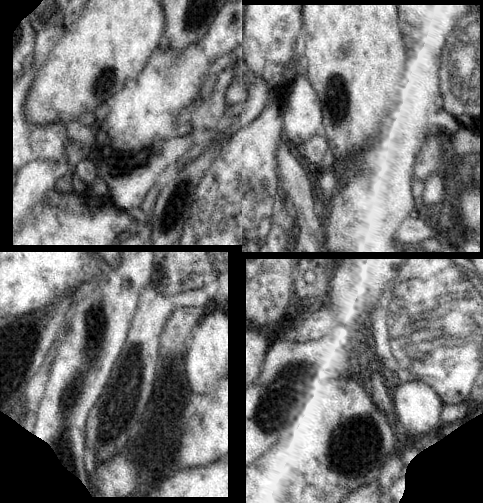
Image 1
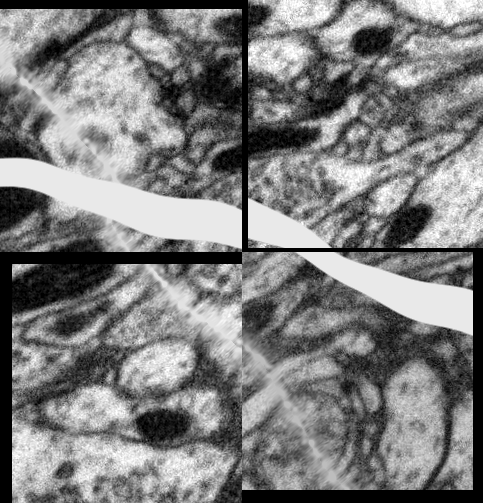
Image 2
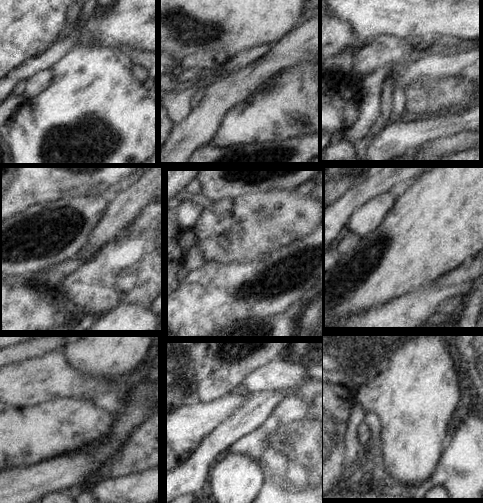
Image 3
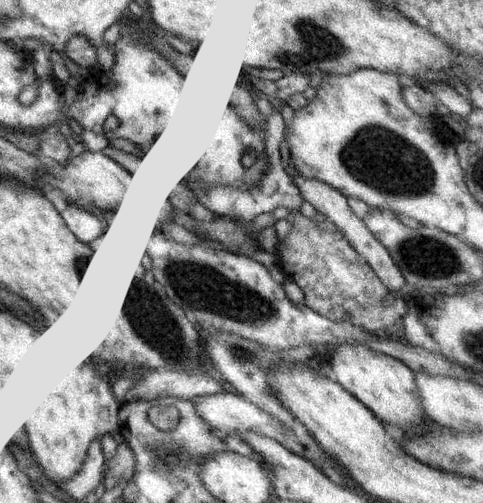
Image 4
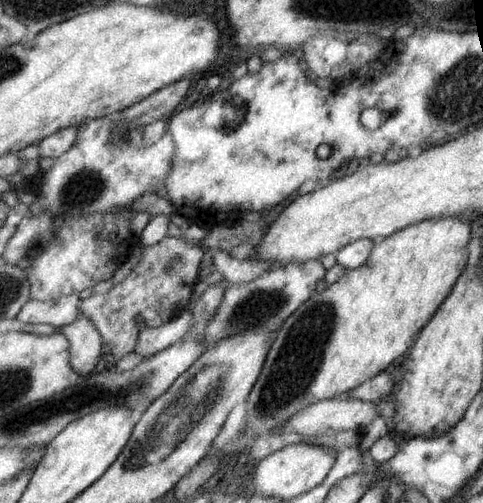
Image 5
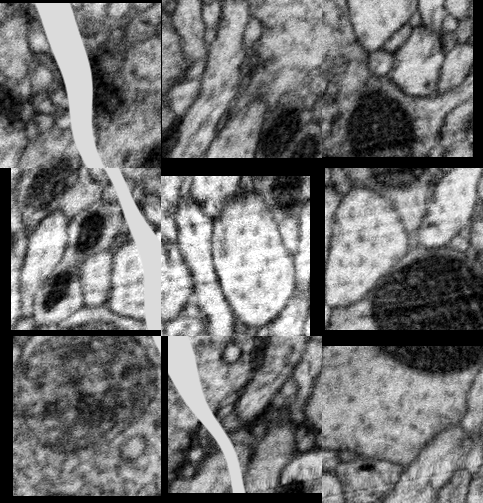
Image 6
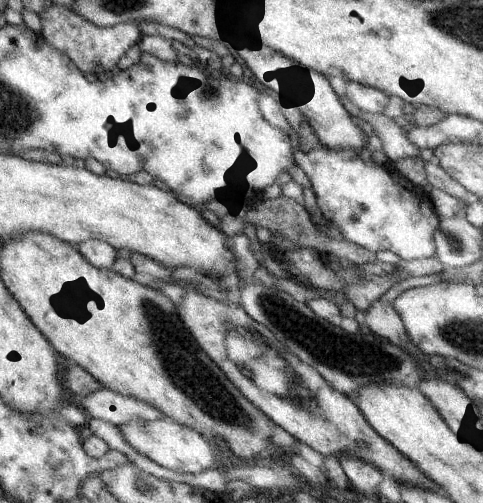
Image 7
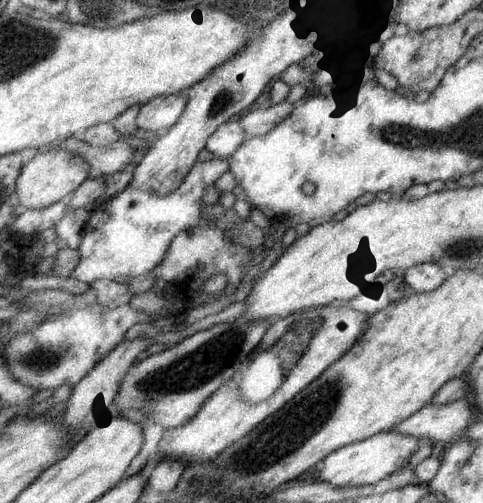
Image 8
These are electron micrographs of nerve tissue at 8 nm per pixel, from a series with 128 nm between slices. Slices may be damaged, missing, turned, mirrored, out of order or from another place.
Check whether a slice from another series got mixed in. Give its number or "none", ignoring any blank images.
6

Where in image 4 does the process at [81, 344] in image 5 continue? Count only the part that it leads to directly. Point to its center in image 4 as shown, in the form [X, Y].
[327, 200]

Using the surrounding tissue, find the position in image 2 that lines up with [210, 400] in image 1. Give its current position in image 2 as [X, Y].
[126, 388]

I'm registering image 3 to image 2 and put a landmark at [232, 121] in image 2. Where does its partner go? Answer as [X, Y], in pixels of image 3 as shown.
[210, 126]

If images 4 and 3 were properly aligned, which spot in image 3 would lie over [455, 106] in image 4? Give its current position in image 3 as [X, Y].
[15, 87]

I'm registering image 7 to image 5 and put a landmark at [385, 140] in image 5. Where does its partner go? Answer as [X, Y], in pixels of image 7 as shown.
[56, 139]

